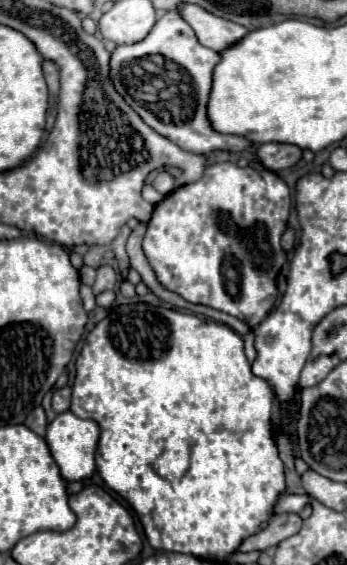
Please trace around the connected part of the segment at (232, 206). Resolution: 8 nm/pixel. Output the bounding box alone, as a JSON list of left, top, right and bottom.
[144,162,290,326]

